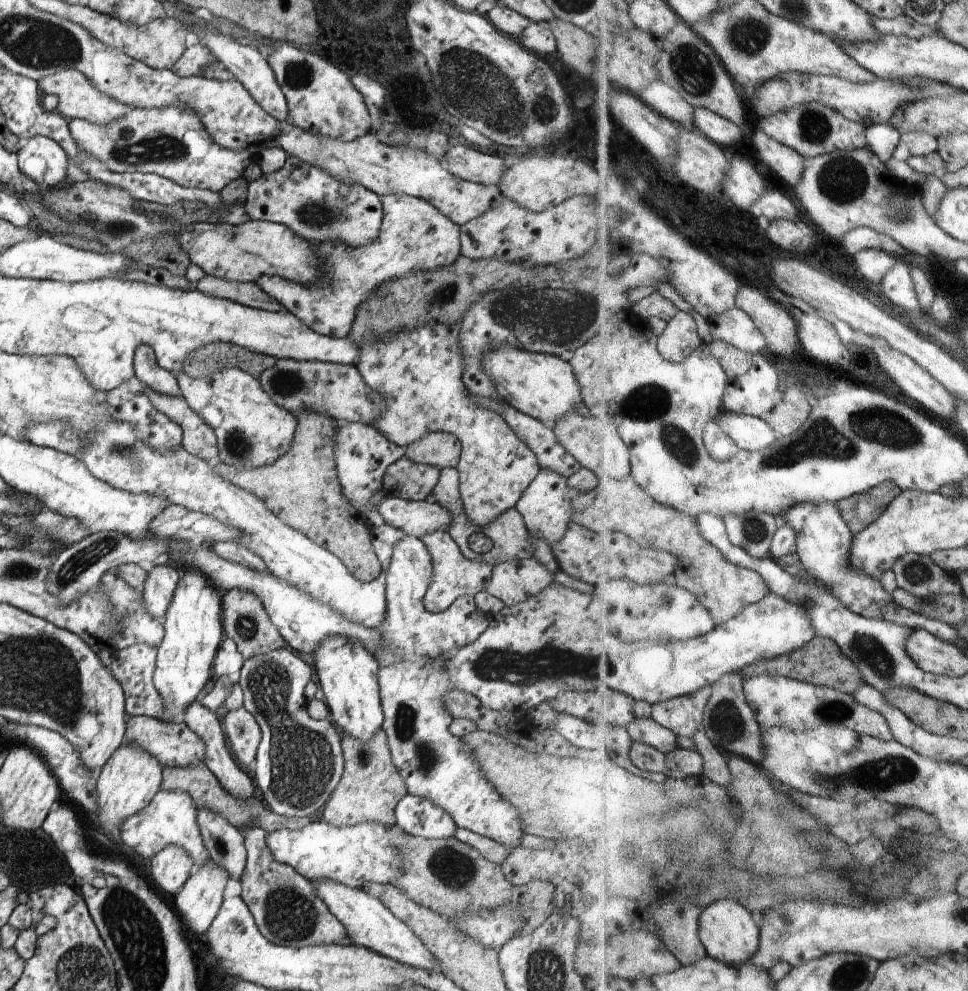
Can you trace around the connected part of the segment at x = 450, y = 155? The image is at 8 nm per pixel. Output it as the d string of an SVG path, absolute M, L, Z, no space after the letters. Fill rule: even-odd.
M449 146L440 163L462 180L500 188L509 159L484 153L470 146Z

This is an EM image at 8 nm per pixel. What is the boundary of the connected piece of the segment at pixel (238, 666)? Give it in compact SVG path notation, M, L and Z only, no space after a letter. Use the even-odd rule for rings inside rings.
M224 636L214 658L212 675L215 679L228 678L232 682L230 684L230 690L232 691L234 685L239 684L243 662L242 654L238 652L234 640Z

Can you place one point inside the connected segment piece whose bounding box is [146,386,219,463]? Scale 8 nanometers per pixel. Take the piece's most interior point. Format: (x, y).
(199, 440)

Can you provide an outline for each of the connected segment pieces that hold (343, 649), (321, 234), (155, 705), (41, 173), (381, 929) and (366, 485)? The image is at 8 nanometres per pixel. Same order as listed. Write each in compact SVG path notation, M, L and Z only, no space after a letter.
M344 636L326 638L309 661L315 671L315 681L324 690L329 719L340 734L350 734L360 743L368 744L384 722L378 681L379 662L358 640Z
M288 156L281 170L263 173L258 180L248 181L246 192L245 210L250 219L286 226L301 238L312 243L342 242L352 248L358 248L358 246L368 246L372 242L376 242L376 238L380 234L384 216L380 197L374 192L364 189L362 184L352 186L352 184L338 182L336 178L326 174L322 168L306 164L296 156Z
M134 644L124 650L118 650L113 655L113 662L109 665L112 676L122 686L125 698L125 710L129 716L148 716L162 719L164 714L164 700L154 686L153 675L156 669L157 647L148 644Z
M34 136L17 153L19 171L29 180L46 188L67 182L68 158L54 140Z
M316 880L312 882L312 886L314 886L316 896L324 900L332 916L344 926L350 943L364 946L381 956L392 958L412 968L438 970L439 967L432 953L421 943L415 933L402 920L396 918L379 899L368 896L362 888L350 888L334 880Z
M346 421L339 423L334 438L334 462L343 497L362 518L374 507L370 504L372 494L382 489L384 472L390 464L405 457L405 448L386 440L376 428L364 422Z

